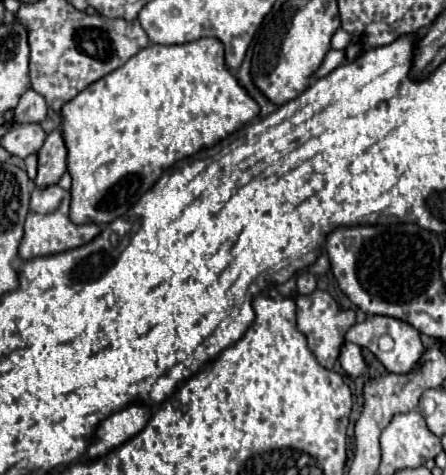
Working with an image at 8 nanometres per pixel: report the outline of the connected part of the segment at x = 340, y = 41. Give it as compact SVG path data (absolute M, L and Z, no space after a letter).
M337 29L333 39L331 39L331 47L333 49L345 49L351 43L351 35L345 29Z

